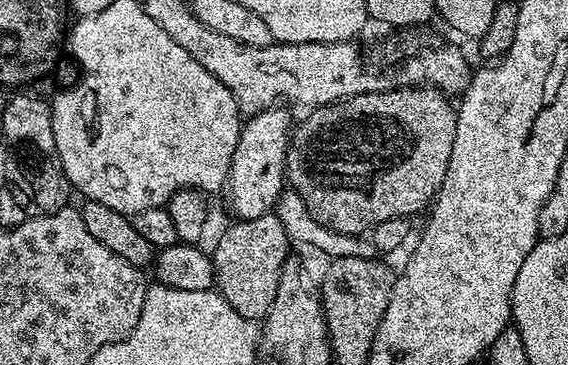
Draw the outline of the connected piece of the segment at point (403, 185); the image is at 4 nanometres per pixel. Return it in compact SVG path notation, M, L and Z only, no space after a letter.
M410 86L399 89L371 90L369 94L359 94L353 98L344 98L340 102L331 102L328 106L317 106L309 113L312 115L301 126L299 123L291 131L288 155L284 161L286 182L302 198L310 216L318 224L324 225L336 233L364 236L375 230L378 224L382 224L391 218L408 218L413 216L412 214L418 213L419 210L427 211L430 203L439 194L442 188L442 180L446 180L446 168L450 168L450 152L454 152L457 107L451 97L441 94L438 90L422 86Z

